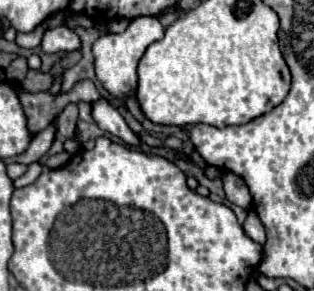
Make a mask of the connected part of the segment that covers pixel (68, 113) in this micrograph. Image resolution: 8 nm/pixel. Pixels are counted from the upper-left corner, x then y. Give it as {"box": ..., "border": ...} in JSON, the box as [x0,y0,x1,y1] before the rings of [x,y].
{"box":[58,104,78,138],"border":[[[68,104],[62,110],[62,114],[58,116],[58,134],[62,138],[70,138],[74,134],[76,122],[78,122],[78,106],[76,104]]]}

